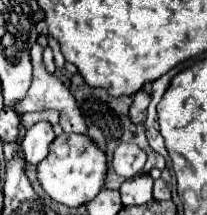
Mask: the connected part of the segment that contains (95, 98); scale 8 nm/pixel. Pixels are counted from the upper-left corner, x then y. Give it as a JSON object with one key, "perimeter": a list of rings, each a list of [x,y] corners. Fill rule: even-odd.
{"perimeter":[[[80,73],[72,75],[72,79],[70,79],[70,91],[72,91],[72,95],[76,97],[76,103],[78,103],[82,115],[84,115],[84,119],[86,119],[88,137],[90,137],[100,149],[104,149],[106,155],[112,155],[114,149],[116,149],[120,143],[132,141],[132,143],[136,143],[142,151],[146,151],[146,155],[148,155],[148,165],[144,167],[144,173],[150,171],[152,167],[164,169],[164,159],[150,149],[150,145],[148,145],[148,141],[146,141],[146,135],[144,135],[144,127],[132,123],[130,115],[128,115],[128,107],[130,107],[130,103],[132,103],[132,99],[130,99],[128,95],[112,97],[112,95],[108,95],[108,91],[104,91],[104,89],[100,89],[100,87],[88,87],[88,83],[84,83],[84,79],[82,79]]]}

